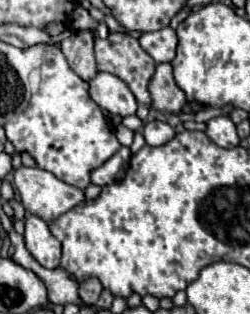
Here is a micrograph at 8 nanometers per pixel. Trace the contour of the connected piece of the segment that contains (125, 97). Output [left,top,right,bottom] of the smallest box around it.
[89,72,137,116]

